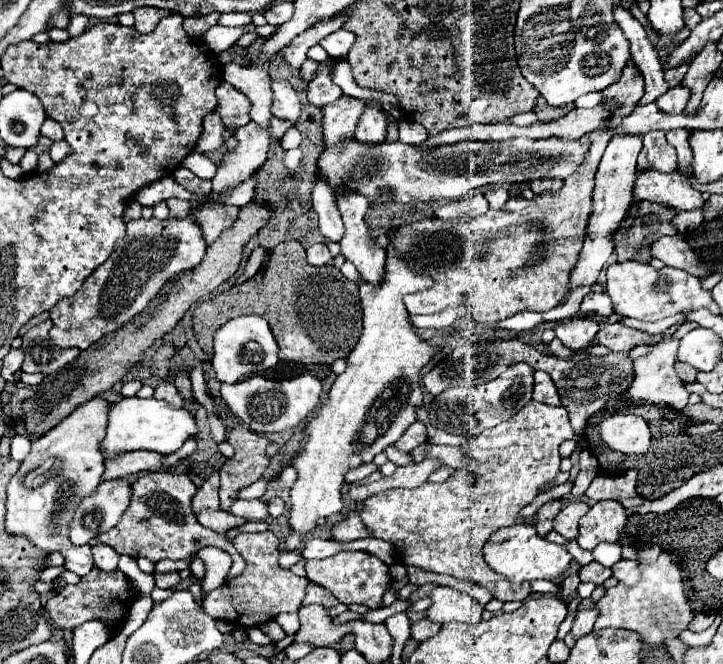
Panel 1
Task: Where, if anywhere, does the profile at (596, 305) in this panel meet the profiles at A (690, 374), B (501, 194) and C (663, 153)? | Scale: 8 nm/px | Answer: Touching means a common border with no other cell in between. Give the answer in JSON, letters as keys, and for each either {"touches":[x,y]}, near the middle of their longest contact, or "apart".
{"A":"apart","B":"apart","C":"apart"}

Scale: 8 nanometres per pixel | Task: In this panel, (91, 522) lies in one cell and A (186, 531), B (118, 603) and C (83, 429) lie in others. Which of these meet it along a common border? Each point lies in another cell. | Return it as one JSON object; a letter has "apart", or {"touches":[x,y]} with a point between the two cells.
{"A":{"touches":[121,516]},"B":"apart","C":{"touches":[74,515]}}

